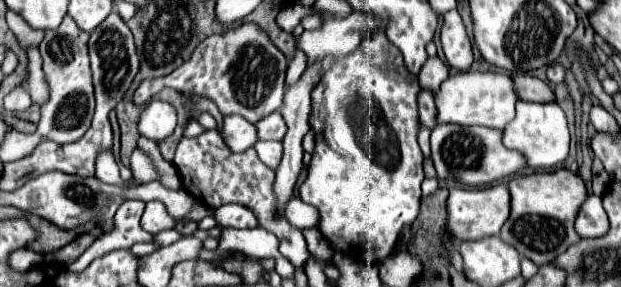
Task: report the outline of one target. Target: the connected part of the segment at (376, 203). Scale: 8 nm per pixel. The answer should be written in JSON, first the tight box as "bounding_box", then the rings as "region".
{"bounding_box":[299,31,425,261],"region":[[[383,31],[367,35],[355,53],[337,59],[313,87],[309,125],[315,131],[317,145],[299,193],[305,203],[319,211],[317,227],[331,245],[361,245],[383,261],[393,251],[399,231],[416,219],[422,198],[421,181],[425,179],[423,155],[417,143],[419,93],[419,77],[405,69],[401,51],[387,41]]]}

